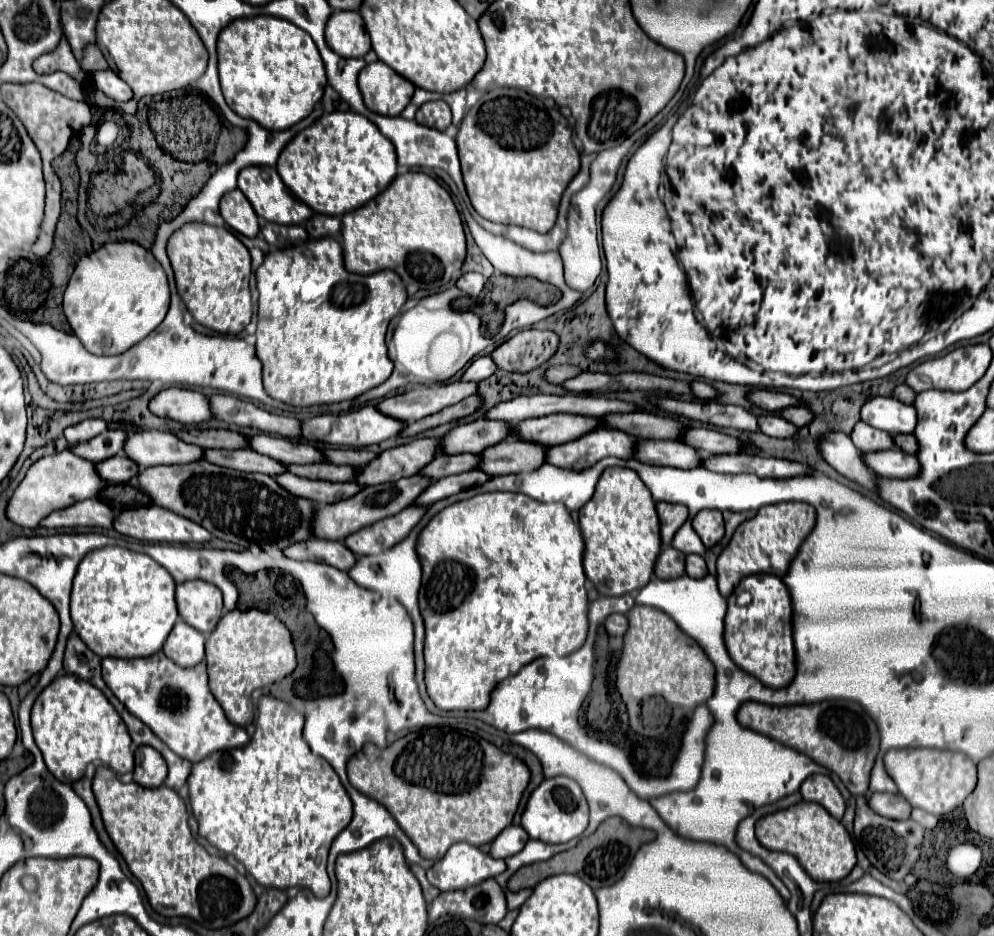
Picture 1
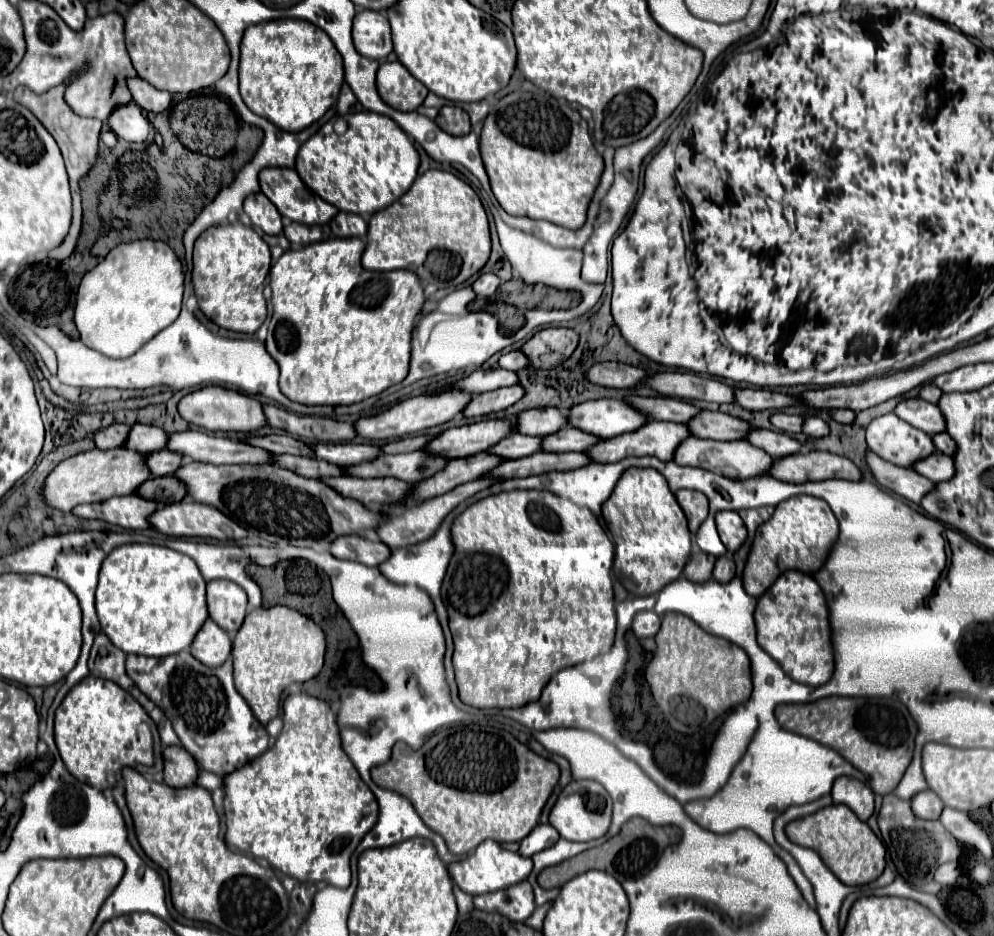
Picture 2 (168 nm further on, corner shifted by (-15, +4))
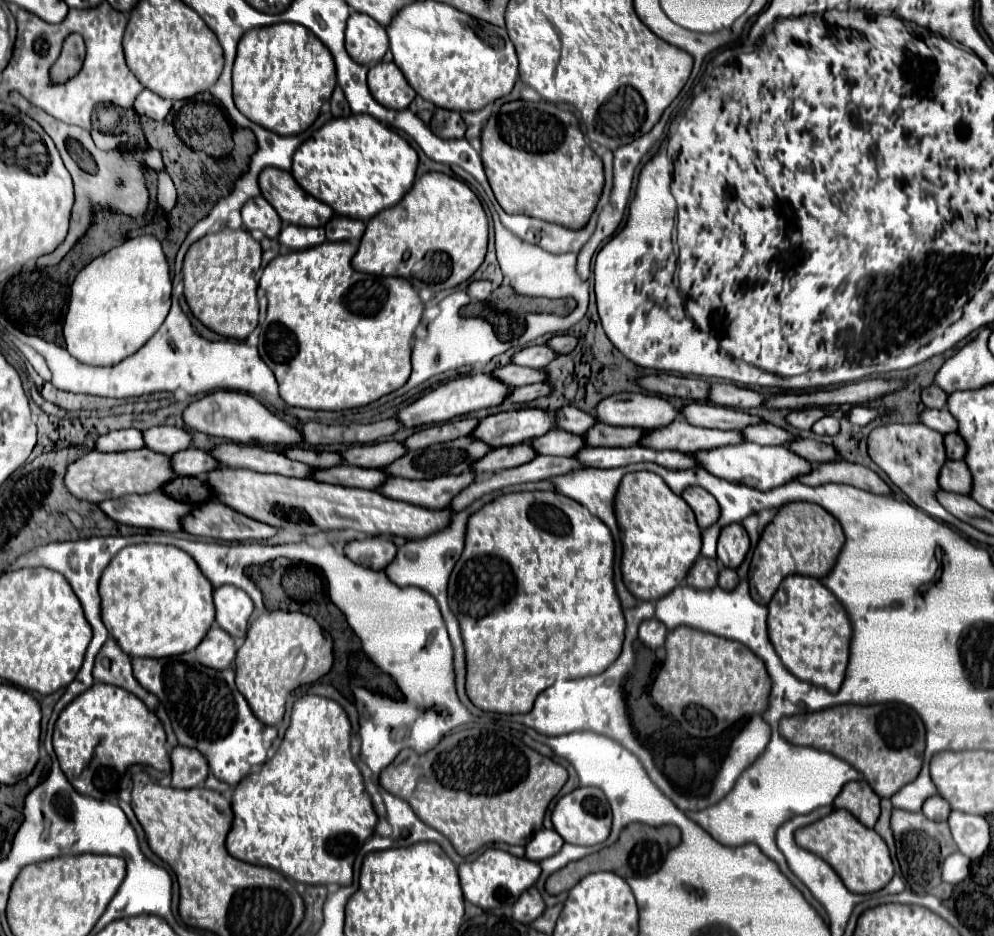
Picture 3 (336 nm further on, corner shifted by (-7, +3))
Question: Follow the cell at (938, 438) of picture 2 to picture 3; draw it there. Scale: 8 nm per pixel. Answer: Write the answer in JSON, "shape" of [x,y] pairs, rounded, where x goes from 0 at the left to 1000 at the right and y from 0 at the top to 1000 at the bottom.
{"shape":[[[953,463],[949,465],[949,473],[951,473],[951,482],[953,482],[953,490],[969,490],[971,488],[971,471],[967,469],[967,465],[963,463]]]}

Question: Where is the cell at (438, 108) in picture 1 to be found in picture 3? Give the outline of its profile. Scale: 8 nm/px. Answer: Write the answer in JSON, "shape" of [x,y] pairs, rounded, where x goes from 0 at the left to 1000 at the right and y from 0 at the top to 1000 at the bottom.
{"shape":[[[438,116],[438,123],[432,131],[434,138],[440,140],[442,146],[446,149],[458,149],[468,144],[468,131],[462,125],[460,119],[448,119],[448,116]]]}

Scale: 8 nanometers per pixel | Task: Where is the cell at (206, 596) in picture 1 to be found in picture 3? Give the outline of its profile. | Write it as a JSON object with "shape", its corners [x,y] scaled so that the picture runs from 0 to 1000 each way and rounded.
{"shape":[[[224,625],[216,629],[216,666],[236,683],[246,683],[248,666],[255,655],[255,642],[246,631]]]}

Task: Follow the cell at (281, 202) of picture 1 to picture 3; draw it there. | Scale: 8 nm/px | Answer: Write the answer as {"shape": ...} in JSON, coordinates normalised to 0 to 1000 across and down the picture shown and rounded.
{"shape":[[[267,178],[261,185],[261,200],[263,208],[275,219],[285,238],[325,243],[335,230],[333,221],[305,204],[291,183]]]}

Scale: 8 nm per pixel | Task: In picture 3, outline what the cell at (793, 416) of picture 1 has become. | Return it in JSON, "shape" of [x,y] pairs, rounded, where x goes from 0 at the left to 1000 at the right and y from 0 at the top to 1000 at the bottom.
{"shape":[[[858,433],[856,439],[852,441],[852,448],[858,452],[858,454],[872,454],[874,450],[882,448],[886,441],[880,439],[880,437],[872,437],[872,435],[866,435],[866,433]]]}

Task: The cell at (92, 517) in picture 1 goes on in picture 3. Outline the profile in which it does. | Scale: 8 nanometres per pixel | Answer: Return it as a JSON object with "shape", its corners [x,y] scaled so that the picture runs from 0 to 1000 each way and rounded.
{"shape":[[[162,525],[148,529],[126,529],[100,537],[100,544],[114,557],[142,565],[180,567],[180,554],[188,550],[192,540],[174,535]]]}

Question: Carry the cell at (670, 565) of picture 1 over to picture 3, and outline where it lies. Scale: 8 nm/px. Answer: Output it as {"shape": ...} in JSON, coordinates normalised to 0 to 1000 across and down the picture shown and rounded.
{"shape":[[[703,595],[693,608],[689,623],[699,629],[715,629],[721,625],[721,610],[723,610],[723,601],[719,597]]]}

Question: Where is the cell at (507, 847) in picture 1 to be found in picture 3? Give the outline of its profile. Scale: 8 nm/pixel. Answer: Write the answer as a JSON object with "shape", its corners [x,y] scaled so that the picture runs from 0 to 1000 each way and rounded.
{"shape":[[[544,886],[540,888],[534,899],[528,905],[528,916],[534,920],[546,920],[554,913],[558,913],[566,903],[566,896],[560,888],[552,888],[552,886]]]}

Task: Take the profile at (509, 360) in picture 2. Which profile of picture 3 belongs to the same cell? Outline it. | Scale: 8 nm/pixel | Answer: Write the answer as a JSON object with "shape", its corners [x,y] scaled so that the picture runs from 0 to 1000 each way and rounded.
{"shape":[[[532,369],[524,375],[520,375],[514,381],[514,388],[518,390],[526,390],[526,392],[534,392],[534,394],[544,394],[550,388],[554,388],[560,379],[550,371],[550,369]]]}

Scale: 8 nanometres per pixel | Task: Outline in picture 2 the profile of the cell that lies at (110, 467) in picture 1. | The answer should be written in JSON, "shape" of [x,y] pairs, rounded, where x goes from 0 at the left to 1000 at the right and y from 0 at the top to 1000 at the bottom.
{"shape":[[[160,481],[148,487],[148,498],[154,509],[172,509],[184,498],[184,487],[172,481]]]}

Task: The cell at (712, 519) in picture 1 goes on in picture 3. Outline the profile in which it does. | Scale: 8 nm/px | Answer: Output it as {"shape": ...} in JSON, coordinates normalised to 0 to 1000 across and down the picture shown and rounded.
{"shape":[[[735,559],[735,563],[727,563],[721,582],[721,597],[725,604],[741,608],[749,597],[754,587],[754,572],[743,559]]]}

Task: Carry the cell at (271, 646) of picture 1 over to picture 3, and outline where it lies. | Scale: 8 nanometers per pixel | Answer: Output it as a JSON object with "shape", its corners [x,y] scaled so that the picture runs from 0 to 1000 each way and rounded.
{"shape":[[[271,653],[255,661],[248,670],[246,687],[236,700],[236,730],[257,766],[267,775],[279,775],[285,768],[289,743],[301,732],[325,723],[333,710],[335,687],[315,659],[291,653]]]}

